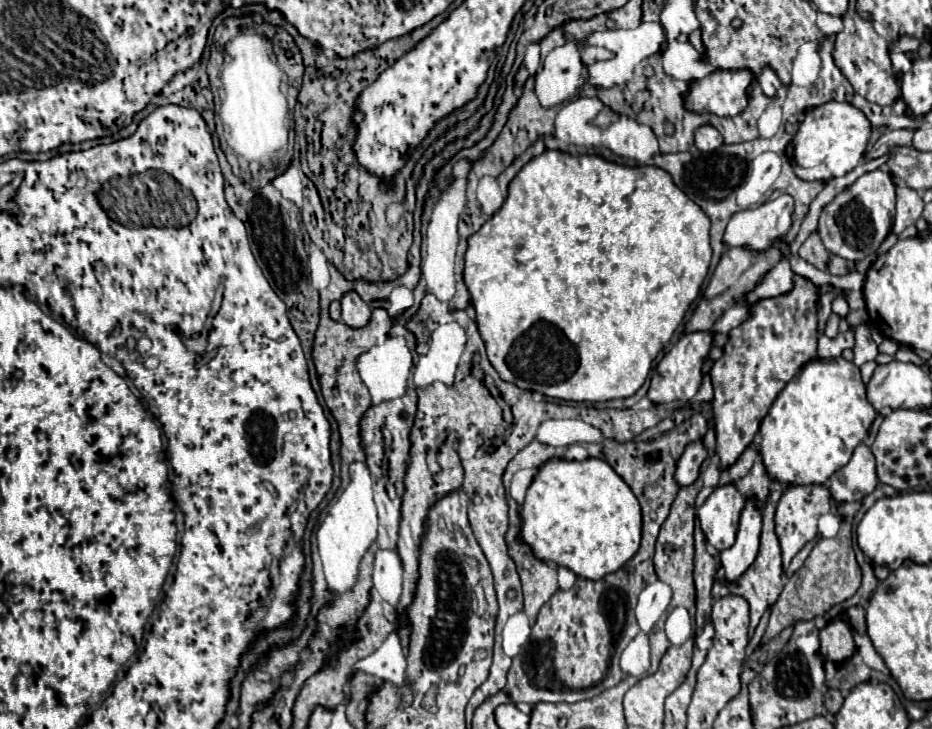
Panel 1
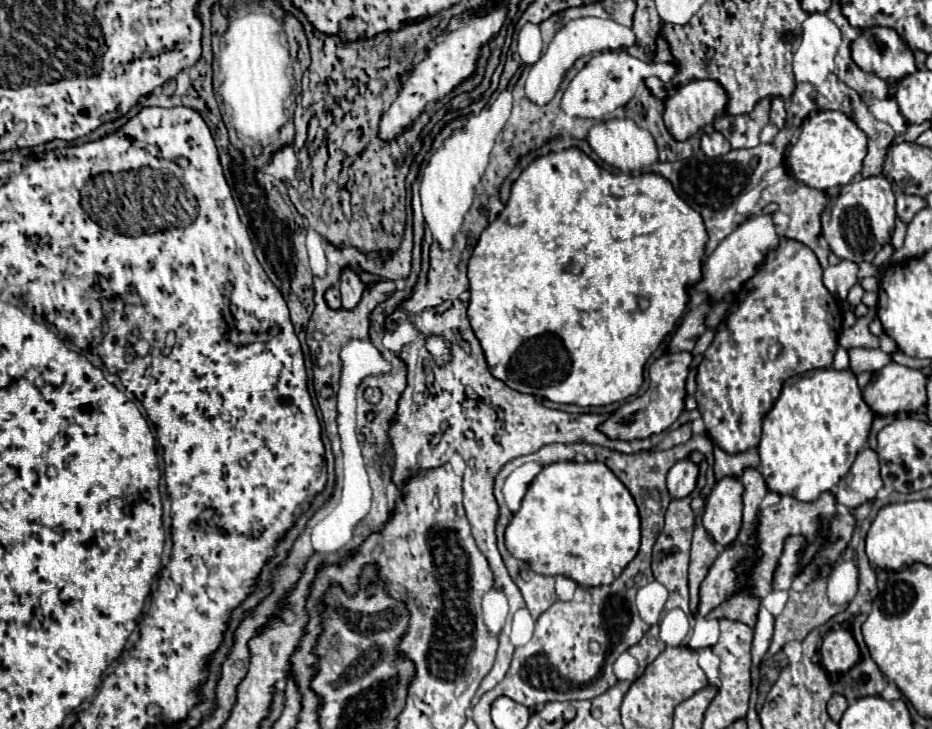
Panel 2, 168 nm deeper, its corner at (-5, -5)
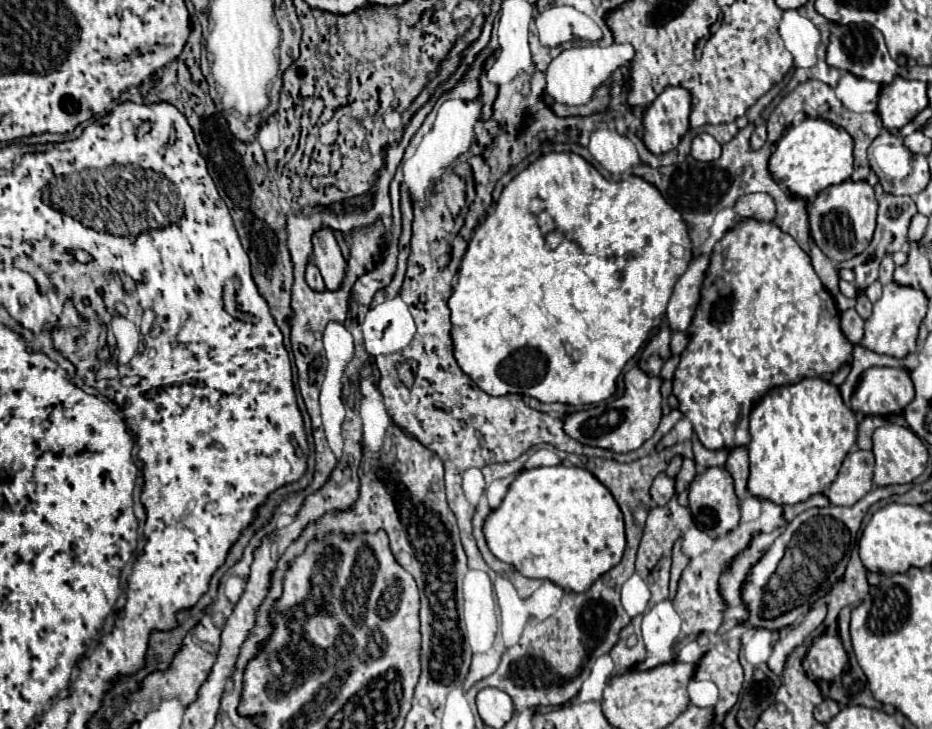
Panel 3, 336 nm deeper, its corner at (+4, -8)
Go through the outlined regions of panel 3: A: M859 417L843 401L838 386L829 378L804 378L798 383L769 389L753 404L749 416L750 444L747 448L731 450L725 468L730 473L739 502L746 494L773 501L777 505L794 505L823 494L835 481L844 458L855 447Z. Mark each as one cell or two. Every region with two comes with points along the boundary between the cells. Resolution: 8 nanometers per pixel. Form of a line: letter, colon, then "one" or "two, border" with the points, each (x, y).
A: two, border (747, 448), (749, 476), (746, 489), (748, 492)

